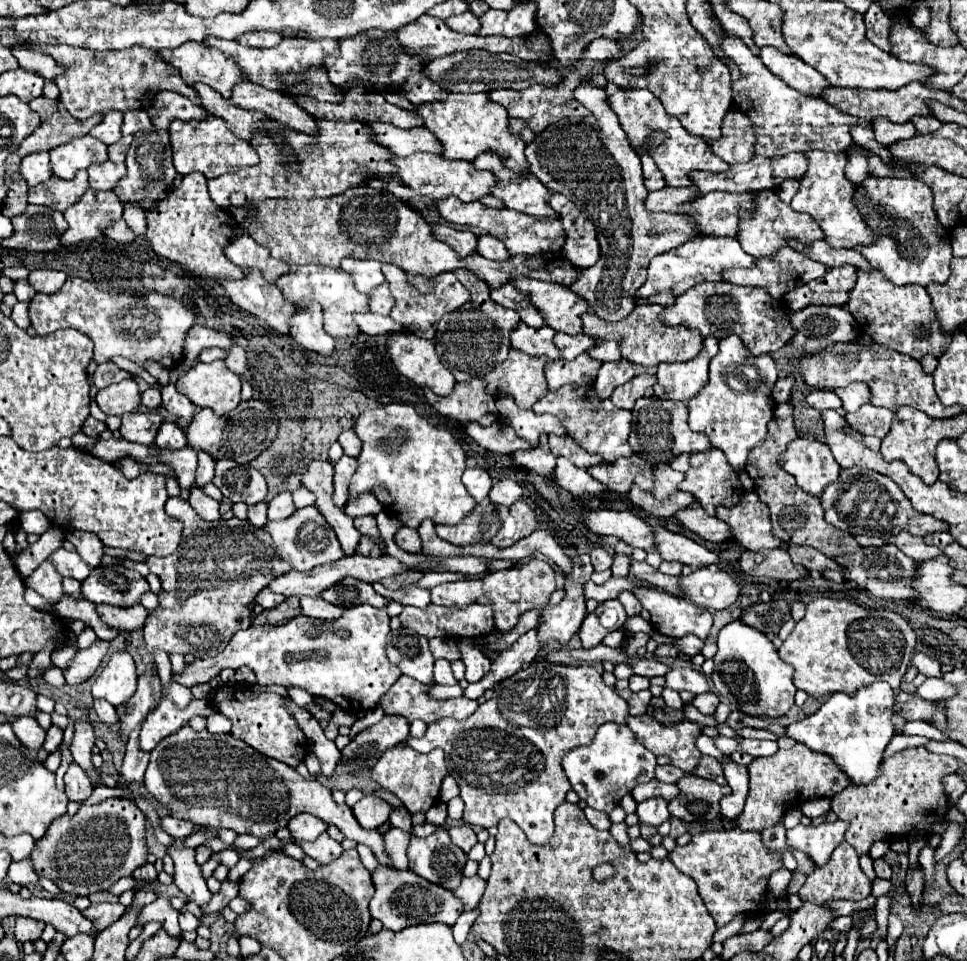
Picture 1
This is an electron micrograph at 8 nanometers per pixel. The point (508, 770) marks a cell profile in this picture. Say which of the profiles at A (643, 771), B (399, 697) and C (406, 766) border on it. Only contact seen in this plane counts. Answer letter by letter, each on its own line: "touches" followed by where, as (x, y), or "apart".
A: touches (581, 746)
B: touches (454, 717)
C: touches (430, 751)

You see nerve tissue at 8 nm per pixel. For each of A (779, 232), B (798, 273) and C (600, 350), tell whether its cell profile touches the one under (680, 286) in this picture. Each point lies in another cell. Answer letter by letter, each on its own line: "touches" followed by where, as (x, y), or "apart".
A: touches (743, 249)
B: touches (738, 267)
C: apart

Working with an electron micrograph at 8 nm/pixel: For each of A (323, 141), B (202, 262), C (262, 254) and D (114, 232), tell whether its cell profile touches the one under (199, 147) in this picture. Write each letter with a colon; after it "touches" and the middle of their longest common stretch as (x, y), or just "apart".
A: touches (241, 168)
B: touches (197, 171)
C: apart
D: apart

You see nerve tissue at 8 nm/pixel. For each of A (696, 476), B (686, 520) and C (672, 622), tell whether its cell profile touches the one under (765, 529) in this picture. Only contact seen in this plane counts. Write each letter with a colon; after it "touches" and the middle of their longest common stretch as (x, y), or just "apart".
A: touches (728, 507)
B: touches (725, 523)
C: apart

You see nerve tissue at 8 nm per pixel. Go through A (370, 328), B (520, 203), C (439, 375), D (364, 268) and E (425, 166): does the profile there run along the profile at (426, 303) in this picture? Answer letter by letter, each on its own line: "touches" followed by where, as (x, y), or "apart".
A: touches (396, 322)
B: apart
C: touches (418, 335)
D: touches (382, 271)
E: apart

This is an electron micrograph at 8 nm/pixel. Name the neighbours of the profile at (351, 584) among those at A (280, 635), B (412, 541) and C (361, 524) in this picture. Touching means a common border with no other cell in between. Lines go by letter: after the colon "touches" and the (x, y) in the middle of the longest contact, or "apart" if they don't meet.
A: touches (365, 603)
B: apart
C: apart

